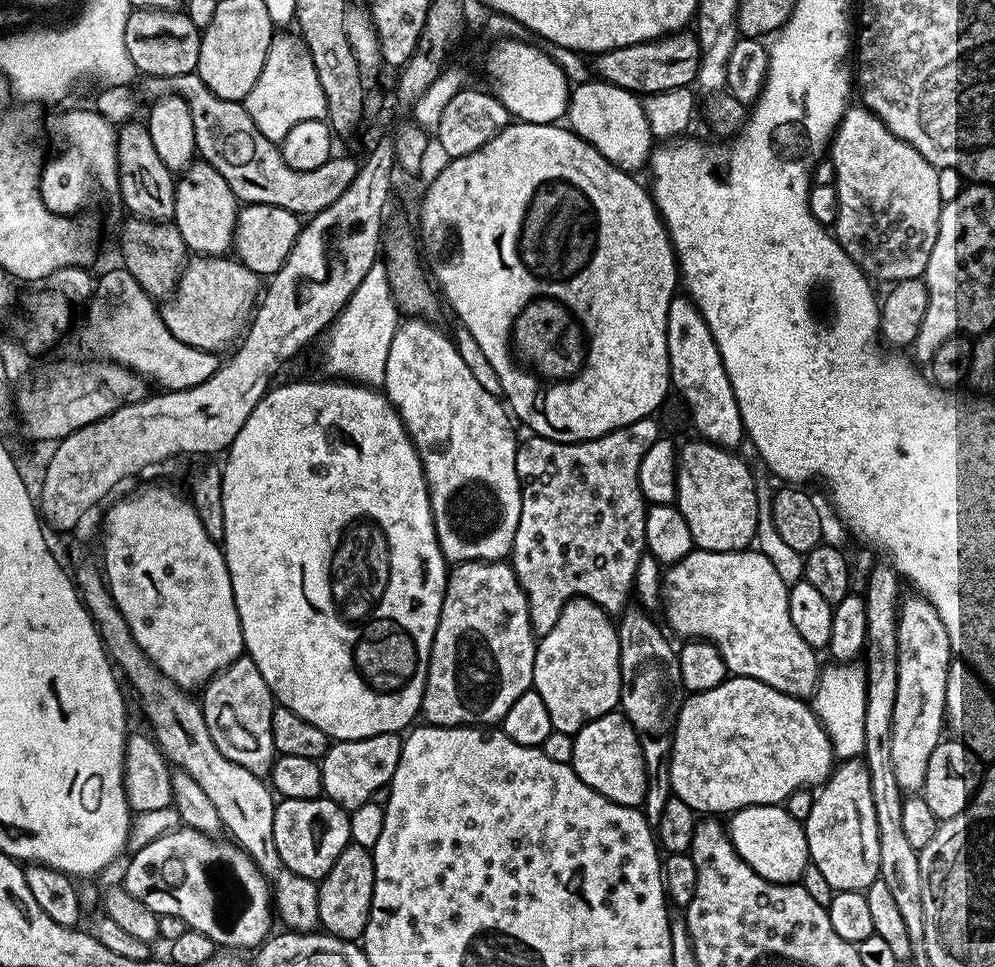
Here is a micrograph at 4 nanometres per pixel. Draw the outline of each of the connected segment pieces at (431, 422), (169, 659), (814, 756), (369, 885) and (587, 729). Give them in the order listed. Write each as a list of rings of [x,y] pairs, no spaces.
[[[415,318],[401,323],[394,342],[390,342],[382,391],[395,406],[420,455],[428,479],[434,530],[444,559],[453,565],[471,560],[504,560],[514,546],[514,534],[522,514],[522,490],[516,469],[518,439],[512,429],[513,421],[509,409],[497,397],[482,390],[474,374],[470,374],[470,366],[462,362],[462,354],[458,354],[453,339],[436,327],[435,323]]]
[[[148,484],[145,488],[140,488],[137,492],[132,492],[129,496],[124,496],[121,500],[116,500],[109,506],[108,513],[104,516],[104,560],[102,559],[102,571],[104,573],[104,579],[108,582],[110,594],[118,606],[118,610],[122,614],[122,618],[126,618],[126,626],[130,626],[130,634],[134,634],[134,642],[144,651],[148,661],[151,662],[151,664],[153,664],[153,666],[161,672],[167,680],[171,680],[177,688],[181,690],[192,690],[188,688],[196,688],[196,690],[200,690],[203,689],[204,685],[207,684],[209,680],[214,679],[223,668],[230,666],[230,662],[234,662],[239,656],[245,655],[244,639],[242,638],[242,622],[238,618],[238,606],[234,606],[234,586],[230,586],[230,570],[226,566],[223,547],[221,547],[217,540],[210,538],[210,534],[206,534],[206,526],[202,526],[202,518],[198,518],[198,514],[194,510],[191,499],[186,498],[183,491],[180,492],[175,492],[174,489],[167,488],[164,484]]]
[[[729,675],[714,690],[685,695],[672,729],[670,786],[672,795],[698,814],[731,814],[750,806],[783,805],[790,794],[826,783],[836,763],[826,730],[801,697],[782,694],[758,678]]]
[[[349,842],[338,854],[334,866],[319,881],[318,918],[320,928],[330,936],[343,940],[359,941],[370,918],[370,906],[374,898],[374,862],[369,849]]]
[[[622,711],[608,712],[575,733],[571,765],[578,778],[582,778],[586,786],[590,786],[590,790],[598,790],[598,794],[610,798],[610,802],[618,802],[631,808],[640,808],[643,805],[647,792],[647,772],[642,746],[639,745],[634,726]]]

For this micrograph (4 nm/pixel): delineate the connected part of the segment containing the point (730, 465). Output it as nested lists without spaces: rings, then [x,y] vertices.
[[[692,438],[676,457],[676,499],[696,548],[715,552],[742,552],[756,536],[760,524],[760,496],[748,464],[735,451]]]

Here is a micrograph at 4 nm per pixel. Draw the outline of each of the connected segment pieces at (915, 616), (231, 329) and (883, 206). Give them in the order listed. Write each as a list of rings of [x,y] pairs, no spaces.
[[[912,594],[900,606],[898,622],[898,695],[894,698],[894,722],[890,730],[892,764],[894,775],[900,791],[905,794],[916,794],[926,782],[926,765],[930,762],[930,754],[934,754],[934,746],[938,746],[946,732],[946,682],[950,674],[950,666],[954,653],[950,646],[950,634],[946,634],[946,626],[942,618],[938,618],[938,610],[930,606],[924,596]]]
[[[193,255],[184,266],[184,273],[180,276],[176,291],[170,298],[163,301],[159,313],[166,322],[166,330],[170,330],[170,334],[174,334],[178,342],[186,342],[186,346],[194,346],[198,350],[220,354],[223,353],[223,348],[231,349],[241,339],[261,296],[262,277],[245,264],[240,263],[239,260],[229,258],[227,255]]]
[[[863,106],[849,107],[840,119],[840,125],[836,127],[836,132],[832,135],[830,159],[836,175],[835,188],[837,192],[837,220],[834,225],[834,235],[836,241],[842,246],[842,250],[846,250],[850,259],[864,272],[868,273],[873,281],[888,280],[887,282],[895,282],[897,280],[921,279],[926,270],[926,262],[930,262],[930,250],[934,250],[934,242],[938,238],[938,218],[942,207],[938,194],[940,169],[930,162],[926,162],[926,158],[922,158],[922,154],[918,154],[918,150],[914,150],[914,146],[910,146],[910,142],[902,142],[902,138],[895,136],[873,112]]]

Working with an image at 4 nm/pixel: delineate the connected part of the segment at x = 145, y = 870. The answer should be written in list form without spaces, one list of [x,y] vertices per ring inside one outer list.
[[[181,826],[162,838],[154,838],[154,842],[142,846],[142,850],[132,852],[130,858],[132,861],[122,880],[124,889],[159,917],[182,918],[185,928],[198,930],[198,934],[204,934],[221,949],[255,949],[273,931],[274,907],[268,883],[256,868],[255,862],[241,848],[237,848],[235,843]]]

